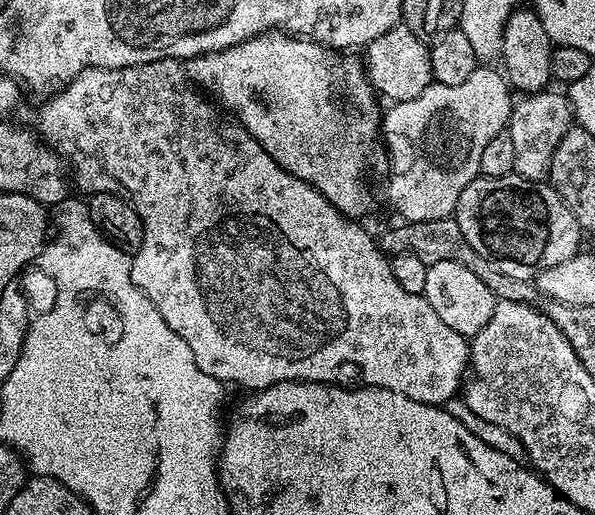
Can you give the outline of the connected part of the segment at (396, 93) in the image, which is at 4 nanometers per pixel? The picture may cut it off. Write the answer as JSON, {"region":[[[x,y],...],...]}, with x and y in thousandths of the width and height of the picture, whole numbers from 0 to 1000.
{"region":[[[679,50],[650,58],[650,66],[637,66],[637,74],[617,87],[610,101],[610,130],[635,188],[647,192],[649,186],[661,202],[704,190],[704,183],[729,161],[721,97],[723,87],[709,72]]]}

